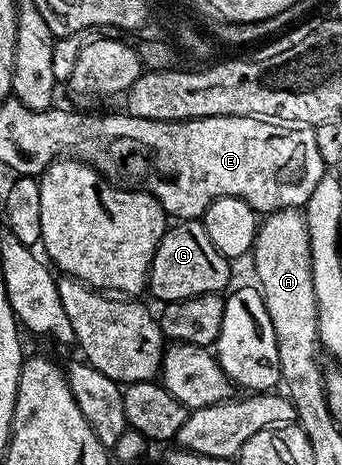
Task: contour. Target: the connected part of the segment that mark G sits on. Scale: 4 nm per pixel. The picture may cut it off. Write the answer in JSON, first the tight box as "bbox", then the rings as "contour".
{"bbox":[146,220,231,304],"contour":[[[179,220],[172,230],[171,227],[164,229],[163,238],[151,258],[146,285],[159,304],[180,302],[202,294],[219,294],[228,289],[227,281],[231,278],[228,259],[211,243],[208,227],[203,224],[199,220]]]}

